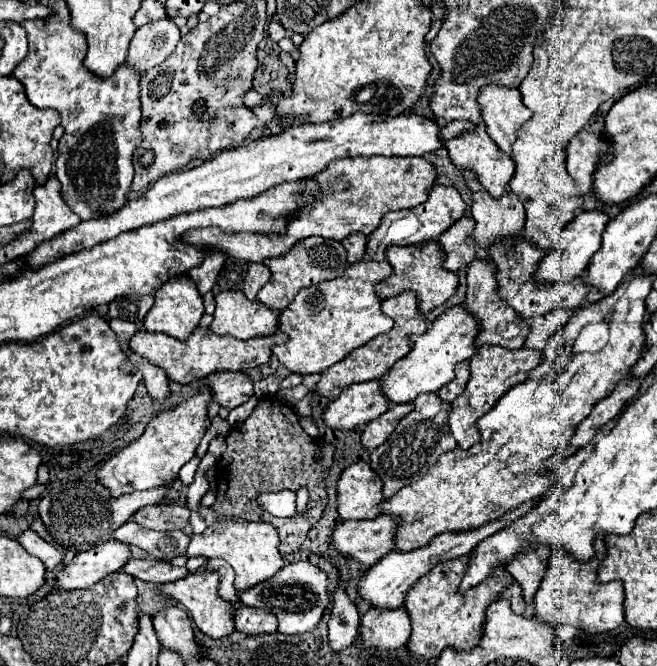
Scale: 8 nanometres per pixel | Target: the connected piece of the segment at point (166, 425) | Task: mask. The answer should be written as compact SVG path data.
M204 388L198 394L182 400L170 410L164 410L152 418L144 430L144 434L122 448L116 456L102 464L98 470L98 482L102 482L114 496L156 488L160 484L172 482L178 478L178 470L194 456L202 436L206 434L208 424L208 402L212 400L212 390Z

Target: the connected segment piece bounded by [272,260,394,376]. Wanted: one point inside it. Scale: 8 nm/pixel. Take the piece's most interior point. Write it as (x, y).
(325, 323)

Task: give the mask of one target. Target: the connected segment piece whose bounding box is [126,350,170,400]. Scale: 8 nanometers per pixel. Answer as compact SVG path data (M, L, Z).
M128 350L126 356L128 356L128 360L132 360L132 364L136 364L142 370L142 374L144 374L142 380L144 380L144 384L148 388L148 394L152 394L152 398L164 400L168 396L168 392L170 392L166 372L162 368L154 366L154 364L150 364L146 358L142 358L140 354L136 354L132 350Z

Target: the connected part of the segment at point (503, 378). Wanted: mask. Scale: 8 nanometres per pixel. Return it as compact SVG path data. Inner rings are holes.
M484 344L478 348L478 352L470 358L470 380L466 384L466 390L452 402L452 414L450 414L450 432L456 438L458 446L472 446L476 442L476 436L470 432L480 416L484 416L500 398L504 392L508 392L512 386L520 384L528 376L528 368L534 368L536 362L540 362L540 352L532 352L528 348L520 350L508 350L502 346Z

